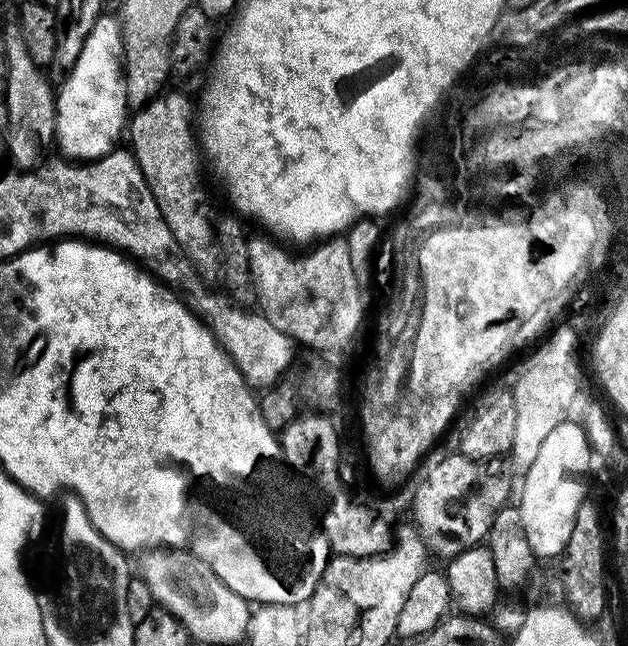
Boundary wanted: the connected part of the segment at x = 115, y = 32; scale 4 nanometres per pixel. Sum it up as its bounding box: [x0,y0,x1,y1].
[55,14,130,162]

